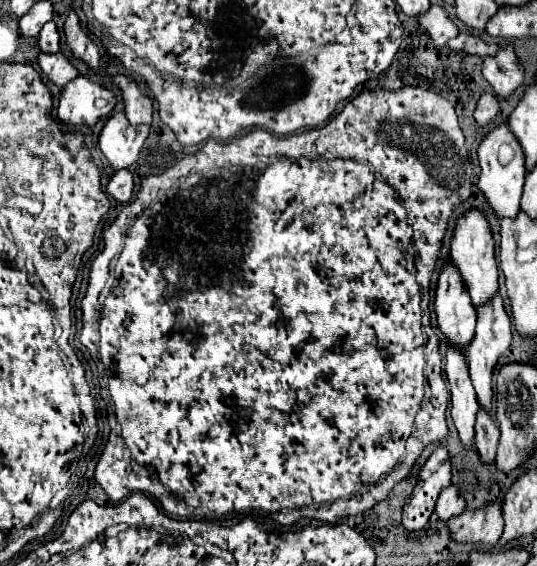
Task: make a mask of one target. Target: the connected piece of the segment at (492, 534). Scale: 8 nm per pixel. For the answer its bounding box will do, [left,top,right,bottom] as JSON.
[449,504,503,548]

